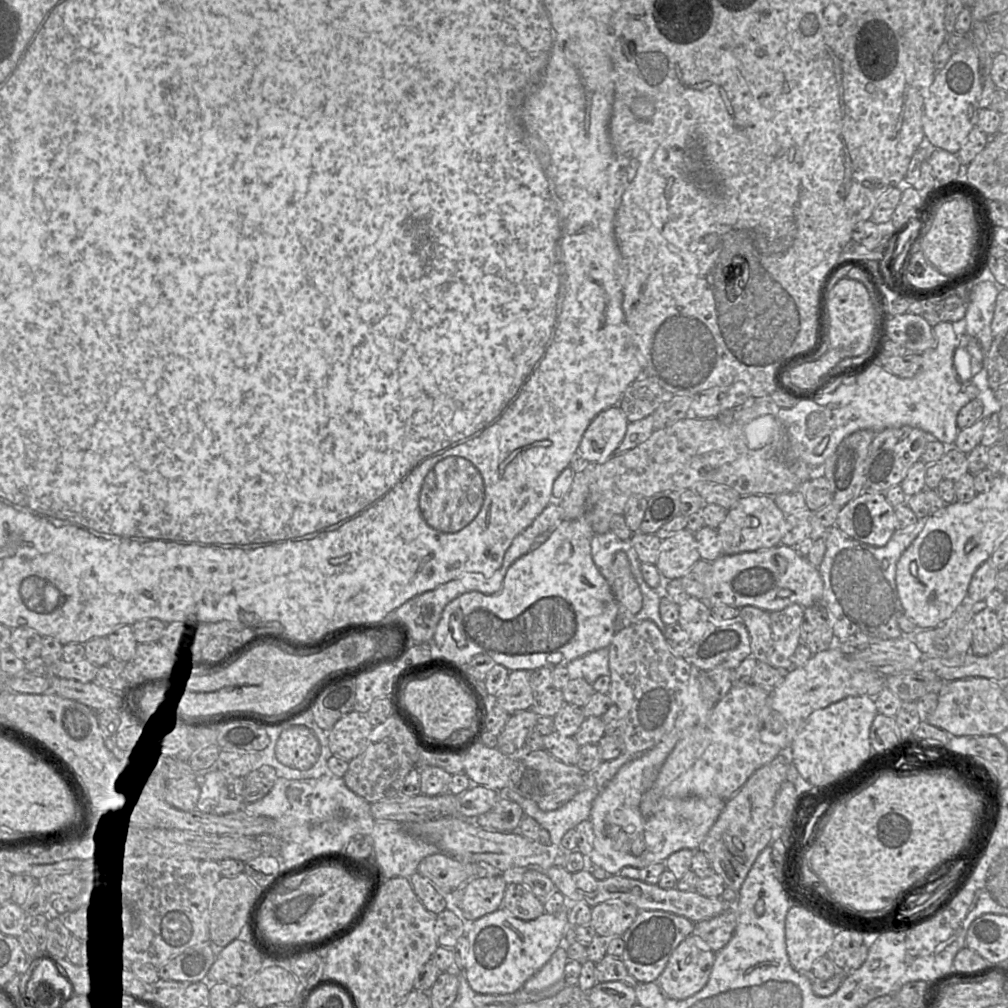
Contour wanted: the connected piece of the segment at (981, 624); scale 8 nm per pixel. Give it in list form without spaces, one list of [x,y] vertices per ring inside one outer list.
[[[987,607],[977,612],[972,621],[972,643],[970,652],[985,656],[998,649],[1004,642],[997,615]]]

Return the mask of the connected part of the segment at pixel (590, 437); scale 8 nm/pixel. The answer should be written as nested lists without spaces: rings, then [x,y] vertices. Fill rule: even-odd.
[[[618,405],[602,410],[585,428],[577,452],[589,463],[609,460],[623,440],[628,423]]]

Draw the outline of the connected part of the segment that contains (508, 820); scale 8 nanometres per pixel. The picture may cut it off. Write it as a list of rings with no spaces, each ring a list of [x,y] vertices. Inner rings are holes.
[[[500,798],[488,813],[479,816],[475,822],[488,831],[509,833],[518,831],[523,817],[525,814],[517,803]]]

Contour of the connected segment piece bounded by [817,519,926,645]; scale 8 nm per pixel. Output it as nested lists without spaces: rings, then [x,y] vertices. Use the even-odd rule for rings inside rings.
[[[926,519],[896,529],[885,546],[874,547],[859,542],[833,526],[824,532],[826,551],[817,567],[823,580],[824,603],[835,637],[835,645],[855,634],[883,639],[902,637],[898,618],[904,614],[896,586],[897,562],[922,531]]]

